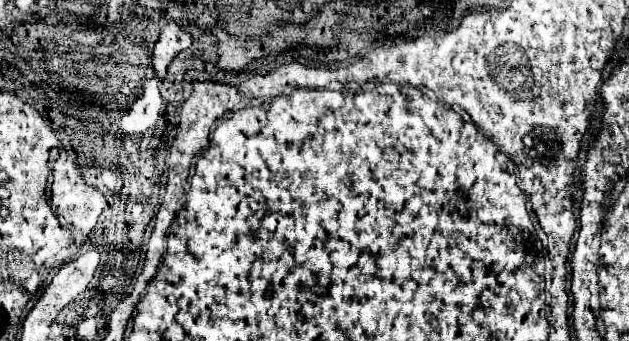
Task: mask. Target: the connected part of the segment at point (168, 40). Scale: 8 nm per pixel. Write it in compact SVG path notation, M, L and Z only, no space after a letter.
M168 19L162 25L158 41L154 45L154 53L152 53L152 65L160 79L166 77L166 67L174 59L174 55L190 47L190 43L192 43L192 37L174 19Z

